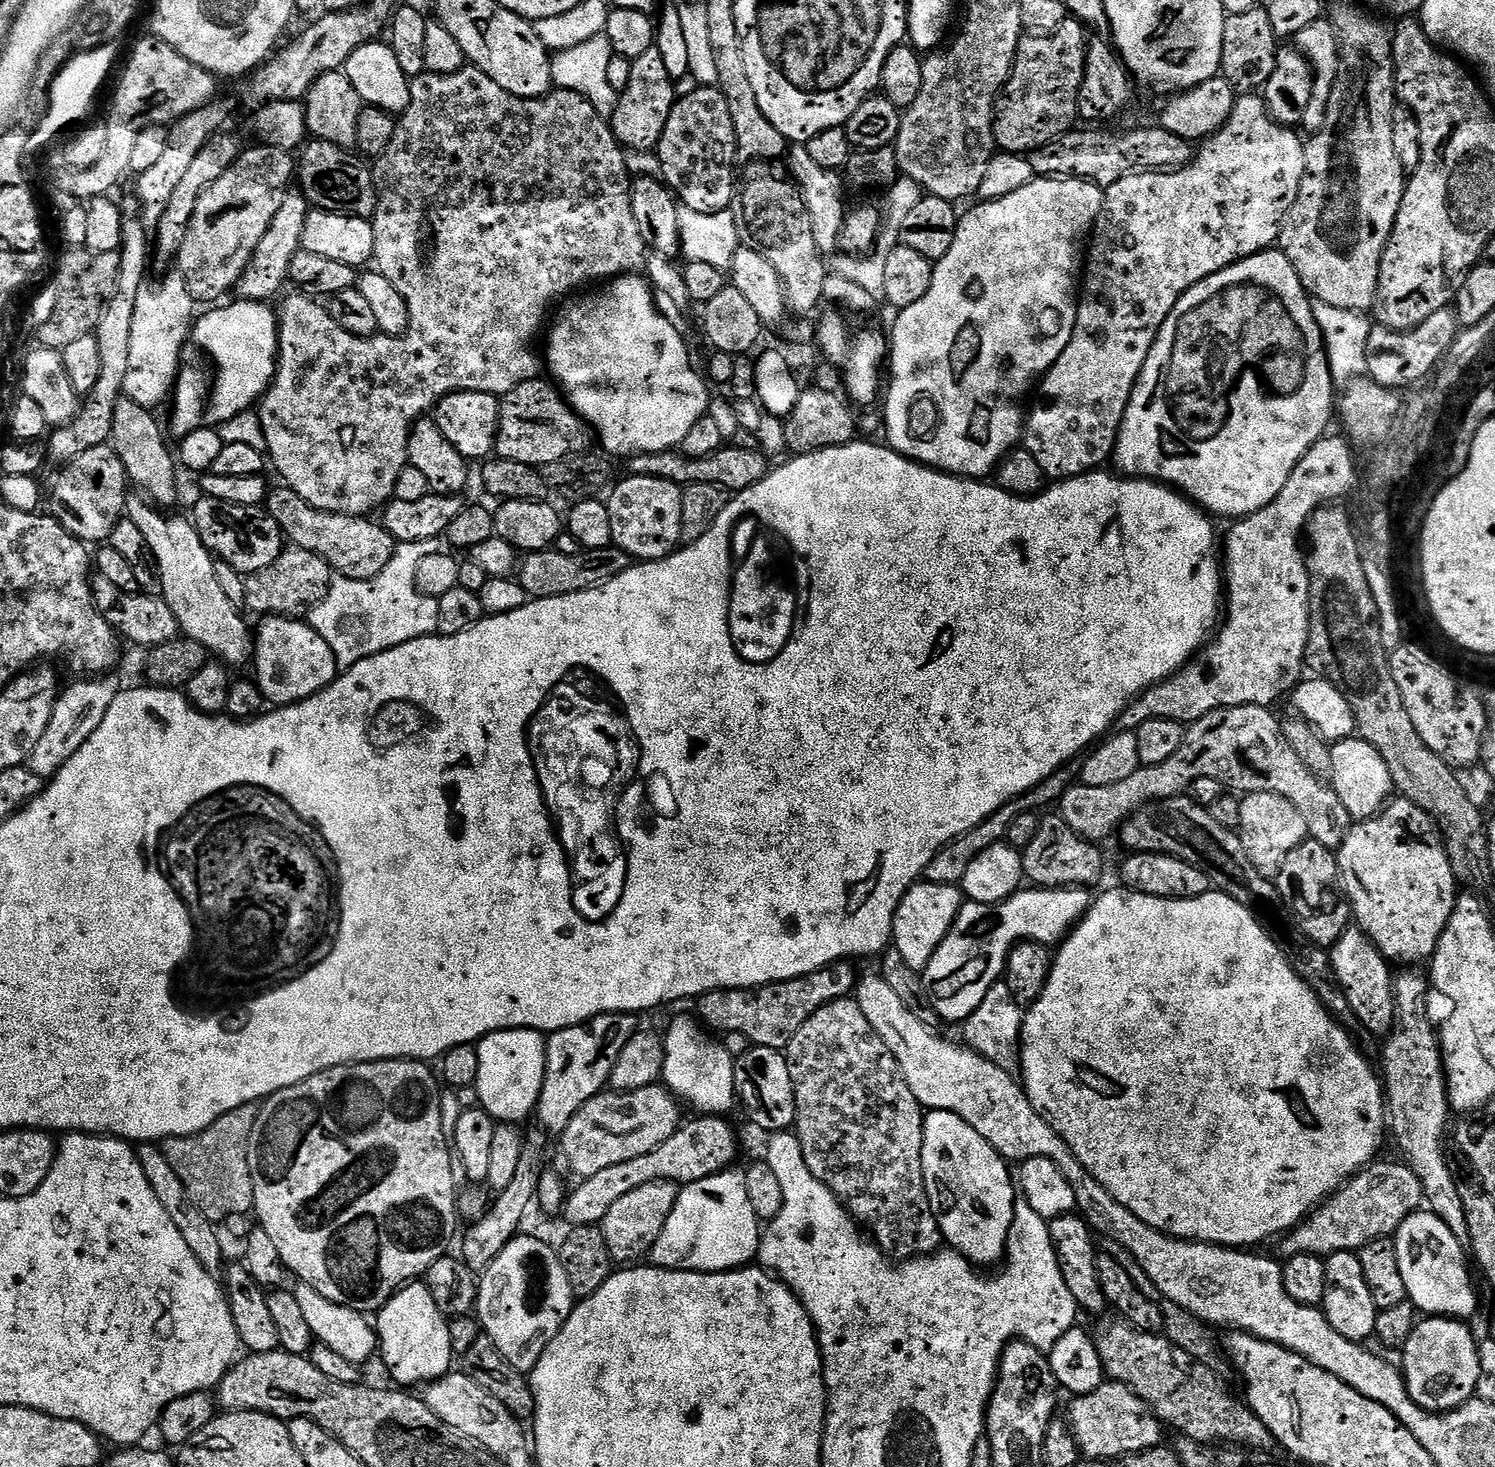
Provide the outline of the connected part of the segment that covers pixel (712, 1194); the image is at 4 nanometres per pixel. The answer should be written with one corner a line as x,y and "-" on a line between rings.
740,1170
720,1172
683,1185
674,1210
670,1210
670,1218
666,1218
666,1226
652,1247
651,1263
686,1272
730,1272
751,1265
760,1250
762,1221
754,1214
750,1198
744,1200
745,1190
746,1178

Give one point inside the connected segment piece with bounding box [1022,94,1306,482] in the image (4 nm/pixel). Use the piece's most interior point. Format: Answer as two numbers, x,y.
1158,234

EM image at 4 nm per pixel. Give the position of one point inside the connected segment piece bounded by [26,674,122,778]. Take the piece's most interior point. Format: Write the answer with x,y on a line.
79,710

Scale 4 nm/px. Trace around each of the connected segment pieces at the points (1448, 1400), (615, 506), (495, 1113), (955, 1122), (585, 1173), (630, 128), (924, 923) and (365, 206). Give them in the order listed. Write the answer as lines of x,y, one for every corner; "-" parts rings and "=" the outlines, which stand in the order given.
1428,1316
1417,1323
1414,1334
1410,1334
1405,1342
1402,1349
1404,1381
1410,1398
1414,1398
1418,1406
1431,1412
1449,1412
1475,1397
1478,1382
1478,1340
1477,1337
1472,1337
1471,1330
1464,1324
1467,1323
1460,1318
=
629,475
627,479
616,489
613,487
606,496
613,545
626,550
626,554
636,562
664,560
682,544
683,487
657,476
=
504,1028
501,1032
492,1032
476,1044
478,1050
478,1078
474,1092
480,1095
479,1107
485,1108
497,1122
519,1125
533,1115
542,1090
544,1071
546,1070
546,1040
541,1033
532,1028
=
929,1111
924,1117
924,1141
922,1142
922,1174
926,1182
926,1194
930,1198
930,1210
934,1210
940,1227
943,1243
961,1256
972,1261
973,1265
992,1264
1003,1261
1008,1247
1008,1235
1016,1220
1018,1188
1014,1176
1008,1173
1009,1161
999,1156
962,1118
953,1112
=
659,1083
629,1092
599,1092
570,1118
570,1126
566,1126
563,1136
559,1137
558,1144
569,1170
576,1178
587,1178
610,1166
618,1166
618,1162
630,1162
630,1158
658,1150
666,1138
680,1129
680,1107
681,1101
=
654,46
646,50
646,54
632,61
630,83
626,85
626,90
618,94
616,109
610,117
616,140
625,149
638,152
652,152
659,149
662,130
666,130
670,110
675,106
676,101
675,80
670,78
670,73
662,62
662,54
658,54
=
927,882
913,884
912,889
900,900
892,923
891,943
916,972
923,973
930,958
934,958
938,946
942,946
942,942
948,937
952,923
960,913
961,903
962,892
957,885
942,886
=
309,139
298,156
298,188
313,209
344,212
348,216
371,218
376,214
378,193
372,168
359,155
325,140

